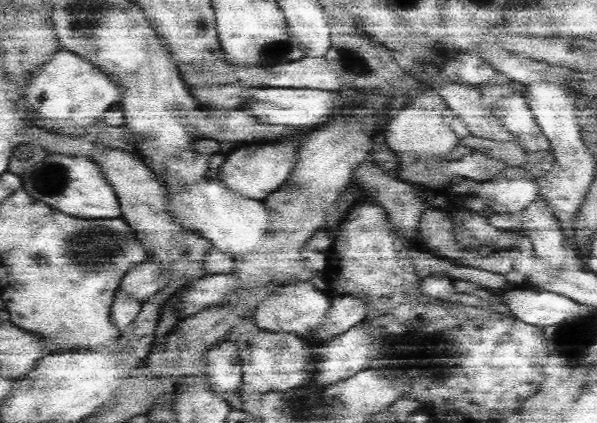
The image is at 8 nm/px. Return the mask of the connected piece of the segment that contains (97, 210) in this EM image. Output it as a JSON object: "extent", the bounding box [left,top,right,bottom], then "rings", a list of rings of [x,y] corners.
{"extent":[21,154,121,219],"rings":[[[49,154],[33,172],[21,174],[22,188],[35,199],[61,208],[69,215],[85,219],[116,219],[121,217],[119,199],[113,186],[101,173],[100,166],[89,157]]]}

